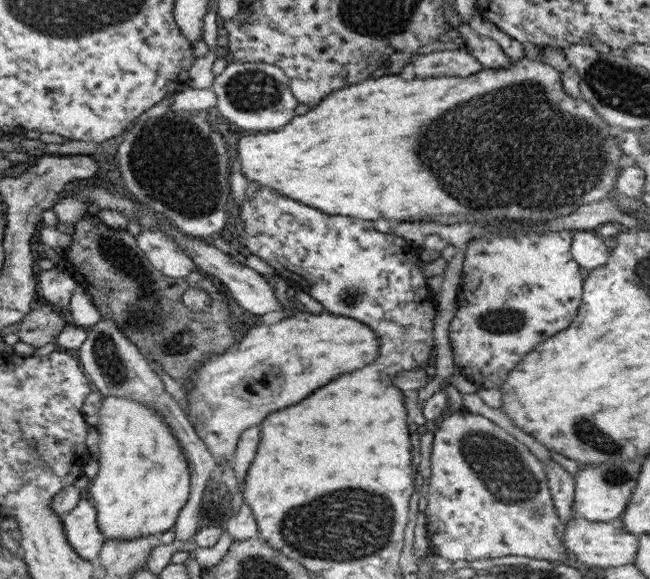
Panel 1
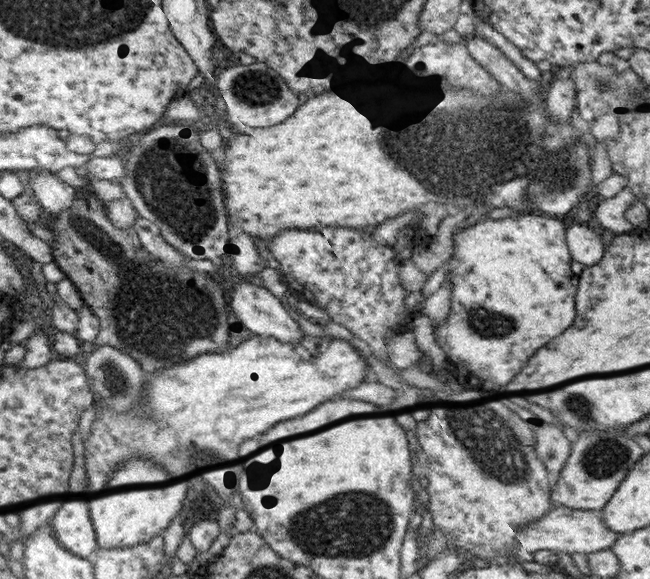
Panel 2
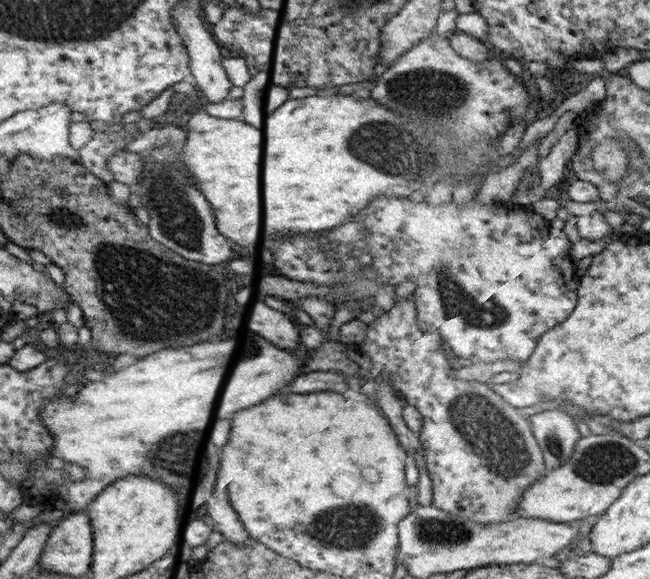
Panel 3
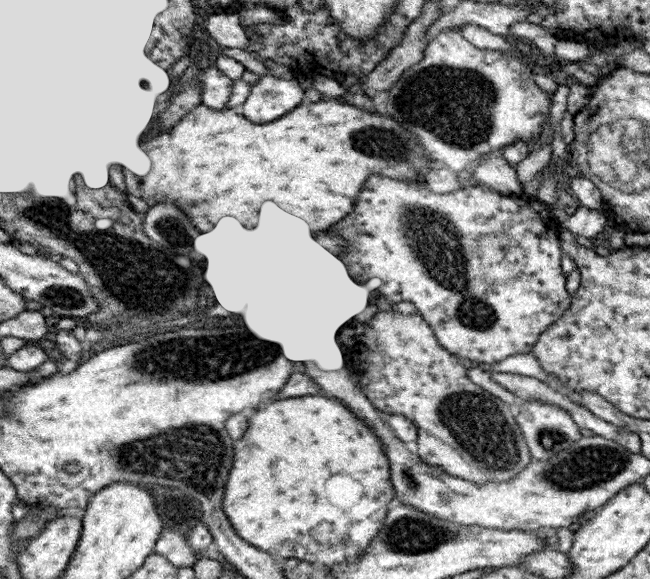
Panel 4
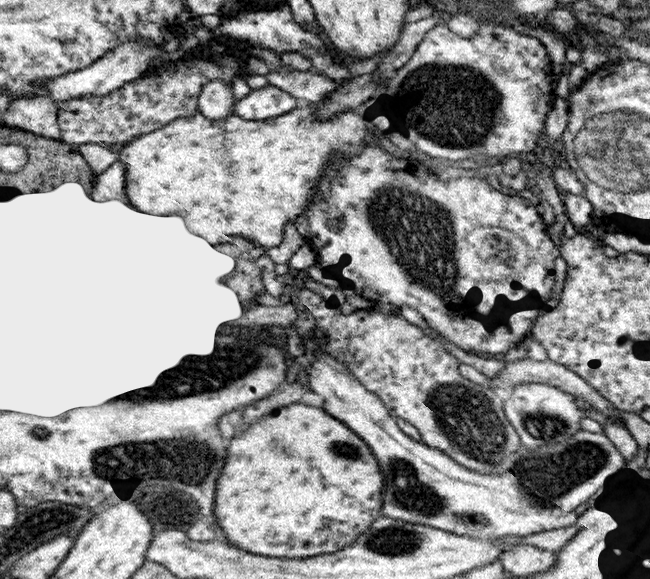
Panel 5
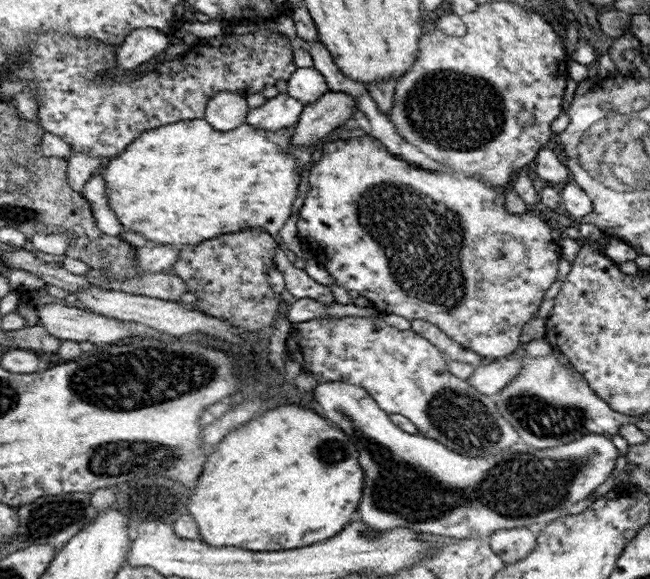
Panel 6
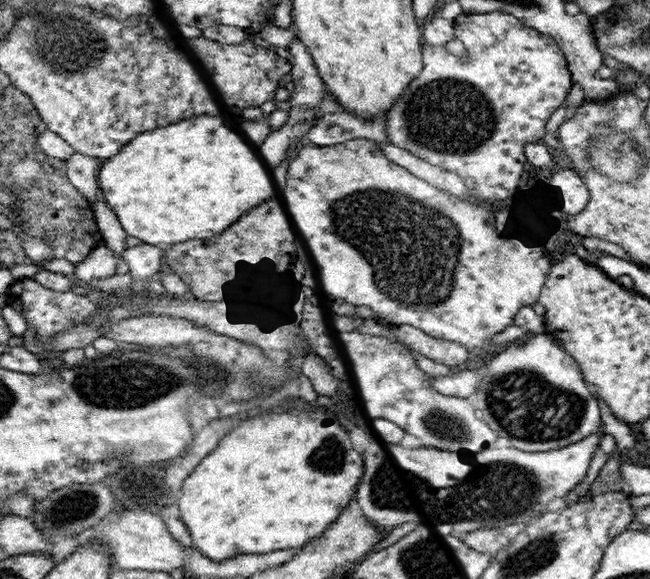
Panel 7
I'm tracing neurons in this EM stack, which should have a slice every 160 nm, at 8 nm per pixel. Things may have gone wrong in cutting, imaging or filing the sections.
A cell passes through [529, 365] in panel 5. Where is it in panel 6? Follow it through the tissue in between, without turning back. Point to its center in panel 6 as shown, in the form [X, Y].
[490, 379]

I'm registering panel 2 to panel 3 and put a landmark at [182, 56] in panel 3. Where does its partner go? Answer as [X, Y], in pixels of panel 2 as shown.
[185, 60]

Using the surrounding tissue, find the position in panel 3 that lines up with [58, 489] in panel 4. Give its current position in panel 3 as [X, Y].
[63, 495]

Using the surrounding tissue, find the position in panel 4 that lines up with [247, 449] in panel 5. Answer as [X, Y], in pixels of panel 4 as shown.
[242, 446]

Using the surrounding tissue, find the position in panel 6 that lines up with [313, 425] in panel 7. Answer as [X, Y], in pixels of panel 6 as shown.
[300, 432]

